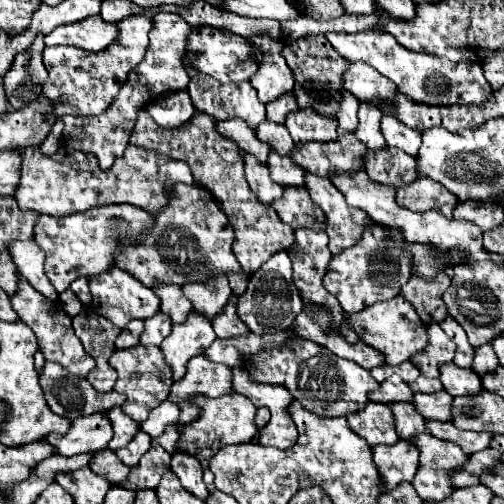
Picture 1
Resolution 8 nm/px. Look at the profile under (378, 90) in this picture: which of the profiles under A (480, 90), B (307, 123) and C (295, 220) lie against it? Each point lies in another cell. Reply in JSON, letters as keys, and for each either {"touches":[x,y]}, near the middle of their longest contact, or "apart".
{"A":{"touches":[376,71]},"B":"apart","C":"apart"}

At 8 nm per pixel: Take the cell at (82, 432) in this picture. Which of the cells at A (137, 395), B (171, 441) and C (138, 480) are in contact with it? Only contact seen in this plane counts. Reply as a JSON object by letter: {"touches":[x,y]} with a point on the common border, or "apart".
{"A":"apart","B":"apart","C":"apart"}

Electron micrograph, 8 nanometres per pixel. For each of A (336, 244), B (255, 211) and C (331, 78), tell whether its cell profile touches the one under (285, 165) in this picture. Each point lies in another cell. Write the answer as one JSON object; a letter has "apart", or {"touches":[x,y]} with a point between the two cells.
{"A":{"touches":[303,178]},"B":"apart","C":"apart"}

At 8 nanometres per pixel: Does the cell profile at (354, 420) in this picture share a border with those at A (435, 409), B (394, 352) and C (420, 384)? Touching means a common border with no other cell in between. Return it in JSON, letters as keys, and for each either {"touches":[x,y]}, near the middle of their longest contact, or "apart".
{"A":"apart","B":"apart","C":"apart"}

